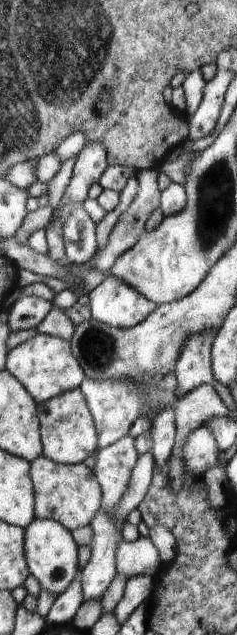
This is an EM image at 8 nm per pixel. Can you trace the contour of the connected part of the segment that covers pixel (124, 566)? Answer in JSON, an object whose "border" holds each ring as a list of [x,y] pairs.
{"border":[[[139,538],[136,542],[126,542],[124,539],[116,551],[116,570],[125,576],[130,577],[151,574],[153,563],[155,562],[156,549],[149,538]]]}

